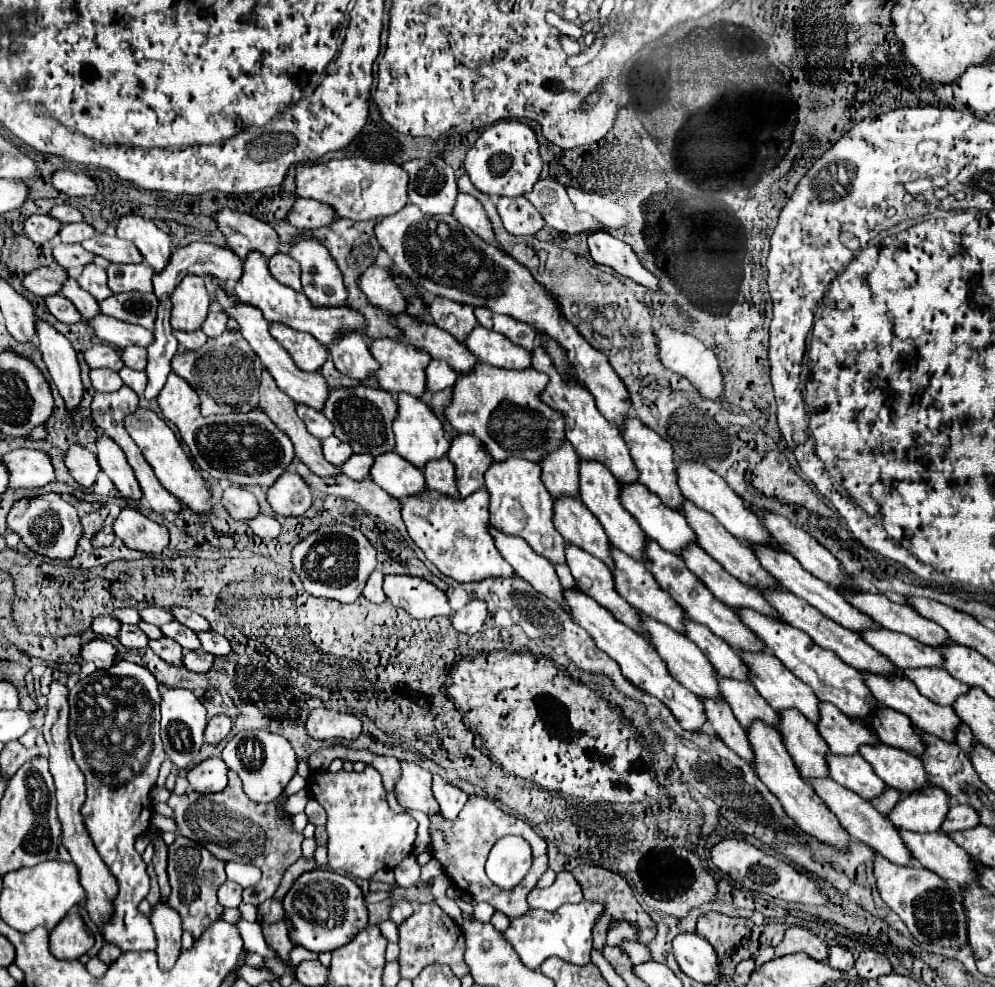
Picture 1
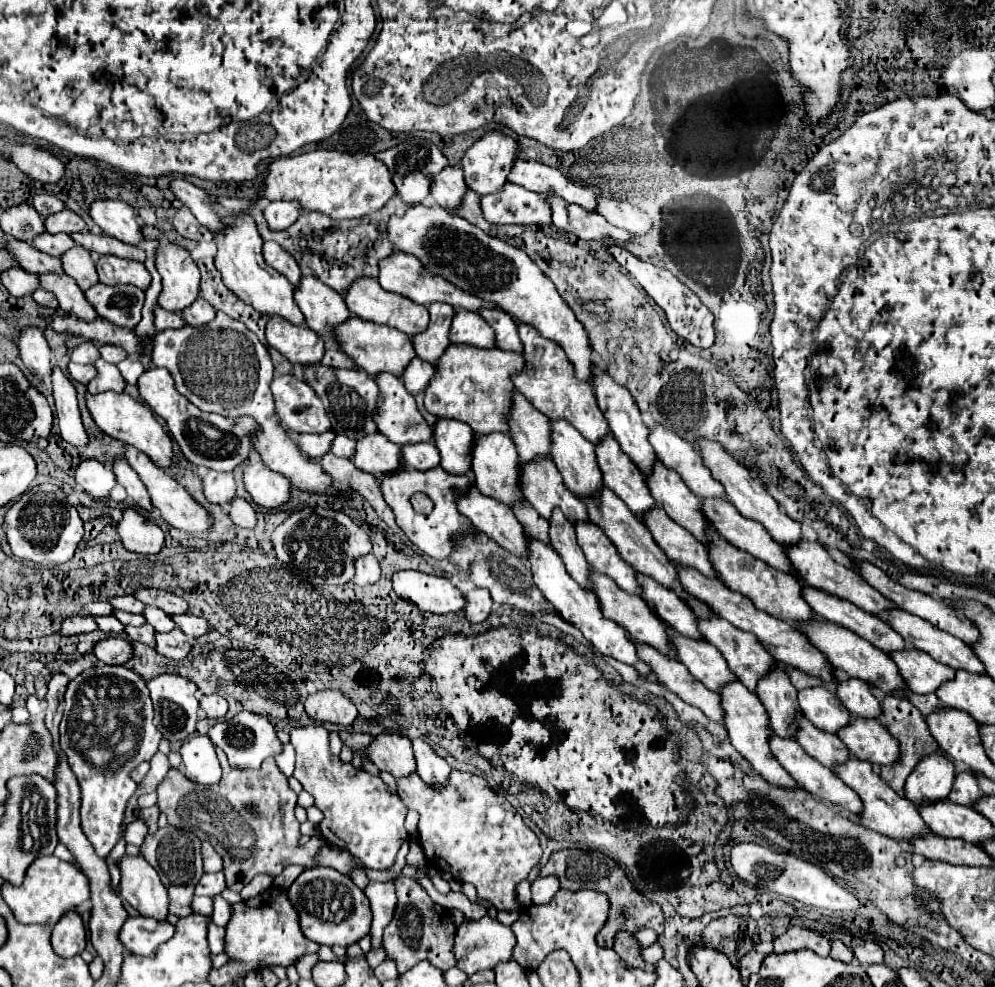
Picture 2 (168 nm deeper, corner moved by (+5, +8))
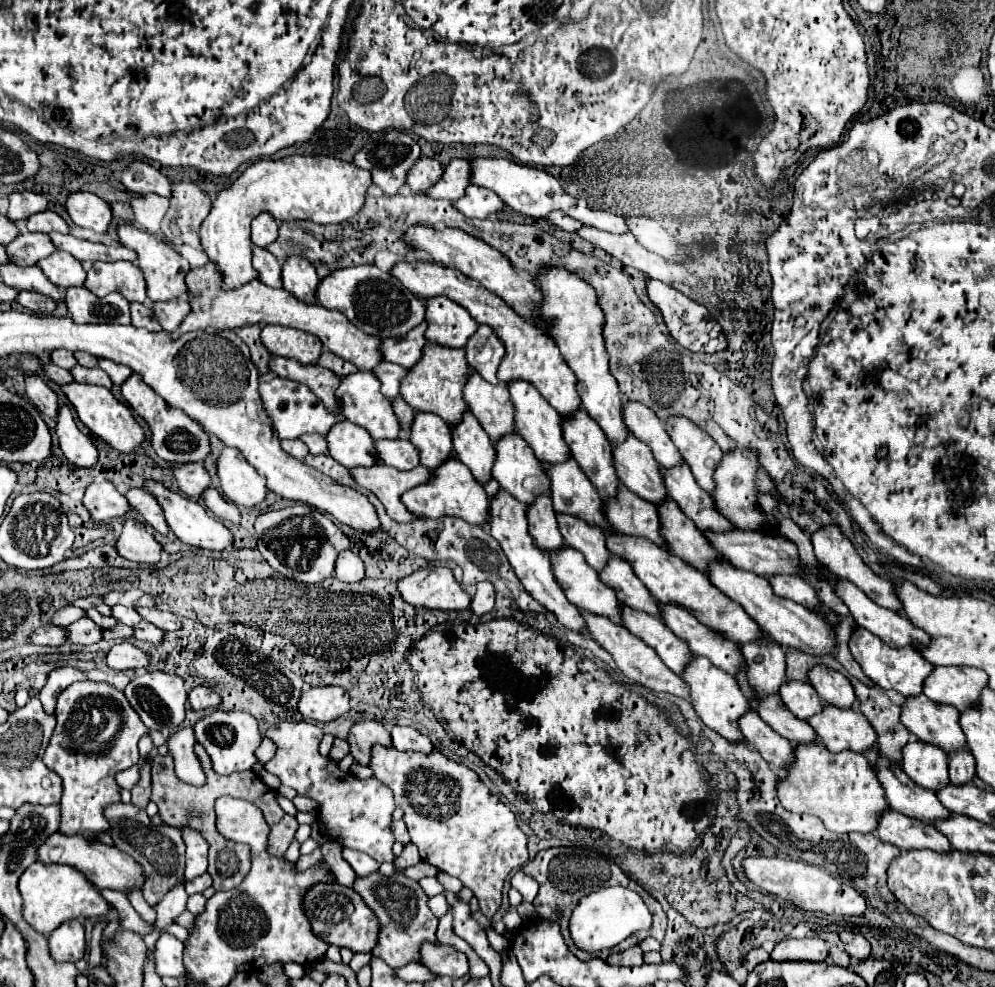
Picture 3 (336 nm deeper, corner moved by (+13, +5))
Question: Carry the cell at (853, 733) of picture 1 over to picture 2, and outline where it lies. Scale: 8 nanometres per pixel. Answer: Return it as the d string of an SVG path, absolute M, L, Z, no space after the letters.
M809 687L799 691L799 707L817 729L833 735L851 721L849 711L845 711L837 695L827 691L827 687Z

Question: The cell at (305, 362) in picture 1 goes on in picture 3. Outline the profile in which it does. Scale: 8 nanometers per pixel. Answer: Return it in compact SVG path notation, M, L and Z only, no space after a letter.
M265 326L261 342L273 356L295 358L301 364L315 364L323 352L323 344L317 336L287 326Z

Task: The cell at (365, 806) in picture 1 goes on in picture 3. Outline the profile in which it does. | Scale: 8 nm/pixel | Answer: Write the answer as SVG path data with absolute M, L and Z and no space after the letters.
M279 722L263 732L263 738L271 738L277 744L277 754L265 764L265 770L275 774L283 786L291 786L301 796L309 796L319 804L321 820L327 836L341 846L361 850L381 862L393 862L391 846L395 842L391 834L391 812L395 810L393 792L377 778L361 780L353 774L339 770L337 762L319 754L319 740L323 732L309 722Z

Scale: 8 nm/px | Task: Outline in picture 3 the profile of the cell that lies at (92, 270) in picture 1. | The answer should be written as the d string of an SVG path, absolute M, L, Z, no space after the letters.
M55 250L49 258L37 262L37 266L55 286L69 288L69 286L81 286L85 282L85 270L81 268L81 262L67 252Z

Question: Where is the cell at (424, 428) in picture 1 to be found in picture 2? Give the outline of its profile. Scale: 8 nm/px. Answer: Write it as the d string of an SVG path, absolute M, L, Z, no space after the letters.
M383 373L383 375L377 375L375 381L377 381L379 393L381 393L381 403L379 403L377 417L375 417L379 433L383 433L385 437L389 437L399 447L413 445L413 443L429 443L433 439L431 425L419 413L413 395L409 395L409 391L405 391L405 385L401 383L401 379L395 377L395 375Z

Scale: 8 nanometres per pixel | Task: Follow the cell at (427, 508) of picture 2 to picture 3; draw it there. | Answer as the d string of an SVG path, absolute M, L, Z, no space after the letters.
M449 458L449 462L441 464L437 470L431 472L431 478L415 486L413 490L407 490L401 498L405 508L415 514L417 518L441 518L441 516L455 516L465 518L465 522L485 526L489 522L489 500L483 490L483 486L473 478L471 470L463 466L457 458Z

